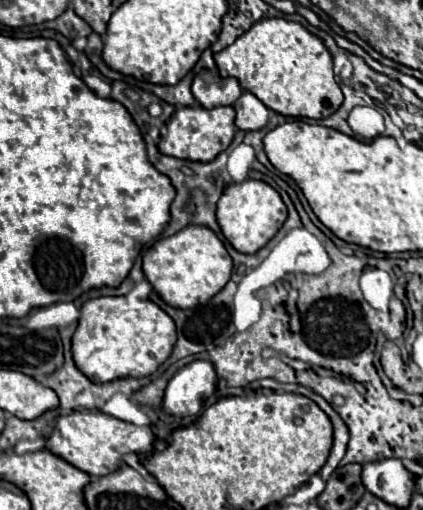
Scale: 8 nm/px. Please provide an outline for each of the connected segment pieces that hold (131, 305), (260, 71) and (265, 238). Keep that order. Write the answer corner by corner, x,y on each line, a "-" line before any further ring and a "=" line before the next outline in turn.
102,296
84,302
80,308
78,328
72,336
72,356
78,370
94,384
112,382
118,378
144,378
158,370
158,366
170,356
176,344
174,320
150,300
138,300
132,296
=
262,18
248,32
244,32
234,44
224,48
222,52
216,52
214,62
222,78
236,78
238,84
244,90
252,92
266,108
288,118
314,118
314,120
328,118
344,102
344,94
338,82
334,80
330,52
326,50
324,42
318,36
310,34
298,22
288,22
284,18
=
244,180
240,184
230,184
224,188
222,198
218,200
216,216
224,238
232,244
234,250
242,254
256,254
274,238
274,234
286,222
286,206
280,194
266,182

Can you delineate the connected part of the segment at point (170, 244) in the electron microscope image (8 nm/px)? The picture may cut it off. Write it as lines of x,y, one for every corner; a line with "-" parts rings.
186,226
174,236
156,240
144,254
142,270
158,296
174,308
196,308
216,296
232,276
232,258
222,240
206,226

